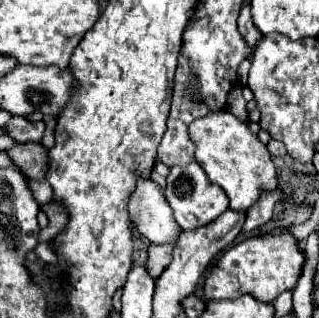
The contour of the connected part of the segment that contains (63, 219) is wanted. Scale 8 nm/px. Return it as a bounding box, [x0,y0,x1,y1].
[40,202,68,242]

